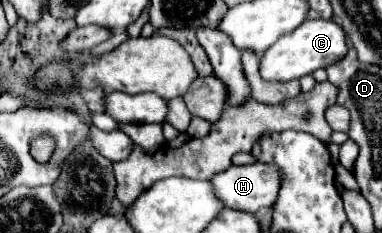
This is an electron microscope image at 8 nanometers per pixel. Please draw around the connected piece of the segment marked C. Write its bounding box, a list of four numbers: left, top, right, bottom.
[260,20,348,80]

